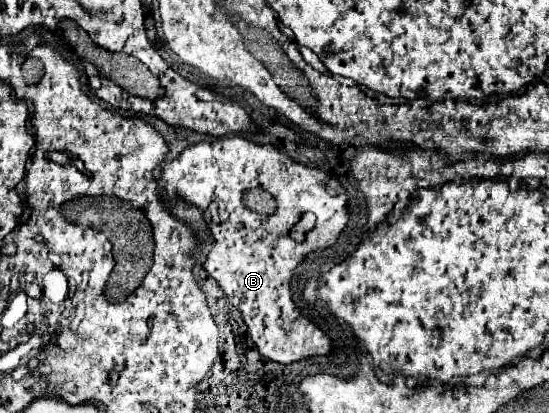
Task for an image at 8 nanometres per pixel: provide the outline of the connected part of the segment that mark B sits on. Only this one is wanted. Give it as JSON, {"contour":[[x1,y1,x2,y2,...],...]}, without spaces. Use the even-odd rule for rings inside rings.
{"contour":[[224,136,214,142,194,144,174,162,164,164,160,186,168,196,180,196,190,204,196,204,206,220,212,218,214,242,204,262,204,270,220,284,232,306,240,310,248,332,264,358,278,364,292,364,310,356,326,356,334,350,332,340,316,324,300,316,300,310,292,300,290,280,296,266,302,264,310,252,334,246,348,224,348,194,336,178,290,160,284,150,274,146,254,144,240,136],[218,172,226,172,224,182],[250,188,270,192,278,200,278,210,272,216,248,210,242,204,242,194],[306,212,316,214,316,236,294,242,290,232]]}

